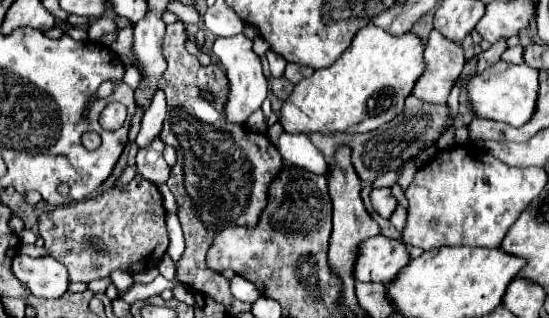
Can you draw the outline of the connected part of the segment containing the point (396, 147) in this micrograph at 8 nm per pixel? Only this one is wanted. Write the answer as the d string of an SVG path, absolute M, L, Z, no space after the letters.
M413 95L407 97L403 113L395 119L391 119L389 123L385 123L383 127L369 131L369 133L307 133L307 137L317 145L317 149L325 155L327 161L331 161L333 157L333 149L339 145L349 145L353 149L353 165L355 171L359 173L363 183L373 183L379 175L383 175L385 171L391 171L395 167L399 167L403 161L415 157L419 151L423 151L425 147L433 145L441 133L443 127L449 123L449 107L447 105L433 105L433 103L425 103L415 99Z

